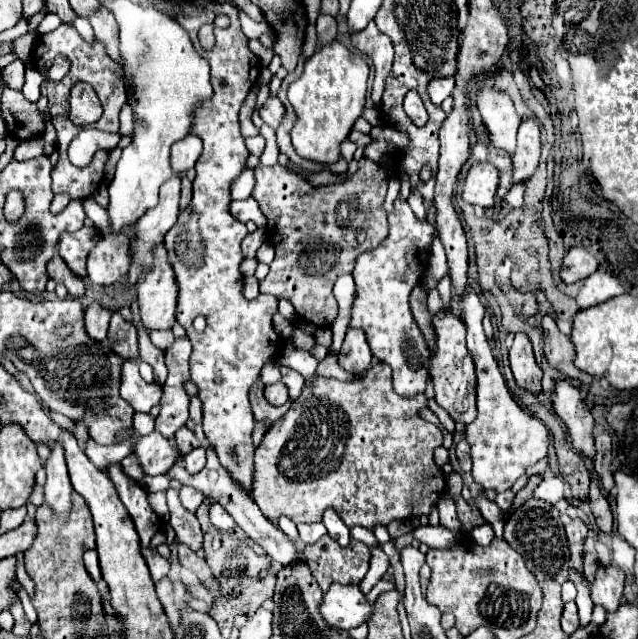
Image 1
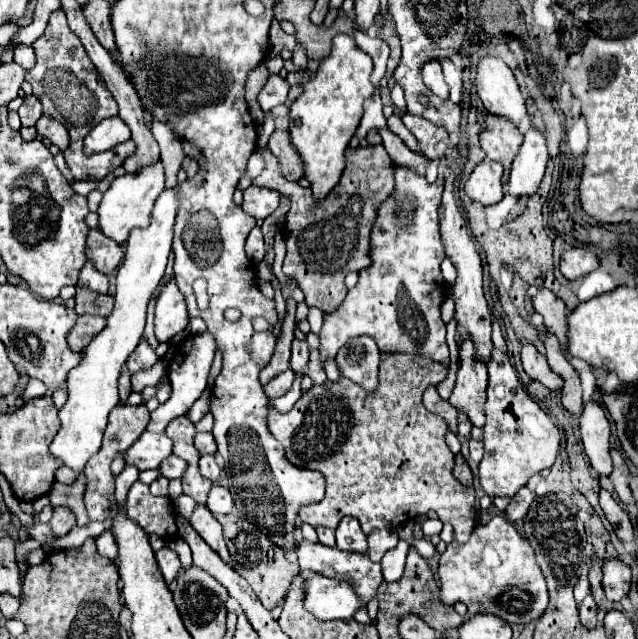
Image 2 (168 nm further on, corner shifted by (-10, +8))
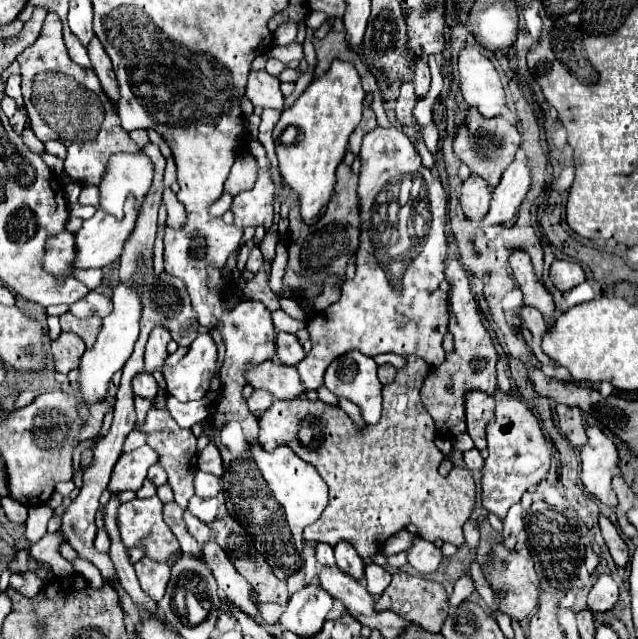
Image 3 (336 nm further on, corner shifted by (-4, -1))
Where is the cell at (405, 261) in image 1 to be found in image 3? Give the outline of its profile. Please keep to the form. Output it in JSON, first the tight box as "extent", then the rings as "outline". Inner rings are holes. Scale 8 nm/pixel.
{"extent":[297,128,449,390],"outline":[[[375,128],[365,134],[359,152],[361,174],[359,174],[359,216],[361,216],[361,236],[359,250],[355,254],[357,272],[355,278],[343,286],[339,302],[325,310],[325,318],[317,314],[309,322],[309,334],[313,350],[297,364],[305,388],[317,390],[323,386],[323,374],[327,366],[341,354],[349,350],[359,350],[367,356],[377,356],[393,352],[399,356],[419,356],[431,368],[437,368],[443,358],[443,336],[447,334],[449,310],[447,292],[439,288],[445,280],[445,258],[447,258],[447,234],[445,234],[445,214],[447,214],[447,194],[439,178],[433,176],[421,164],[413,142],[405,134],[389,134],[391,130]]]}

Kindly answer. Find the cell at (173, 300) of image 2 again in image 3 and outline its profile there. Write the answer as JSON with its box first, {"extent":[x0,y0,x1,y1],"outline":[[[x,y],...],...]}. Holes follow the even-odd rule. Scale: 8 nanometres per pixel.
{"extent":[145,326,171,374],"outline":[[[157,326],[151,336],[149,336],[149,342],[147,342],[147,348],[145,348],[145,372],[147,374],[153,374],[155,370],[161,370],[169,352],[167,352],[167,344],[169,344],[171,336],[165,328]]]}

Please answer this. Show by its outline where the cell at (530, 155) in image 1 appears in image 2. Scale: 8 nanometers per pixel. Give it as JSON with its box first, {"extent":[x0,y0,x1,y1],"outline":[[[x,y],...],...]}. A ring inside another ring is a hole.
{"extent":[509,127,547,195],"outline":[[[529,127],[525,133],[519,155],[513,161],[509,177],[509,193],[513,195],[533,195],[547,167],[547,145],[545,133],[537,127]]]}

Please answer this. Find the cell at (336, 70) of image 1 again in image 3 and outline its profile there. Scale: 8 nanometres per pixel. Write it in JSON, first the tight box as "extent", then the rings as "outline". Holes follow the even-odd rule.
{"extent":[273,60,365,224],"outline":[[[335,60],[327,72],[313,78],[313,82],[295,100],[295,104],[283,112],[281,120],[273,130],[279,172],[283,176],[283,182],[289,184],[293,192],[297,192],[301,218],[305,224],[317,222],[313,218],[317,218],[323,212],[331,198],[335,186],[335,170],[345,156],[351,132],[361,122],[363,96],[365,92],[361,88],[361,80],[355,66],[351,62]],[[287,126],[299,128],[299,138],[293,146],[285,146],[279,140],[281,132]]]}

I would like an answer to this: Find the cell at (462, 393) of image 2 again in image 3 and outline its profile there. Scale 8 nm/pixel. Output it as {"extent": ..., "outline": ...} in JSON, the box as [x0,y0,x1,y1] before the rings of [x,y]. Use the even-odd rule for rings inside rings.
{"extent":[465,392,495,450],"outline":[[[469,392],[465,406],[467,406],[467,434],[473,438],[477,450],[485,450],[487,448],[485,428],[489,422],[493,422],[495,398],[483,392]]]}

